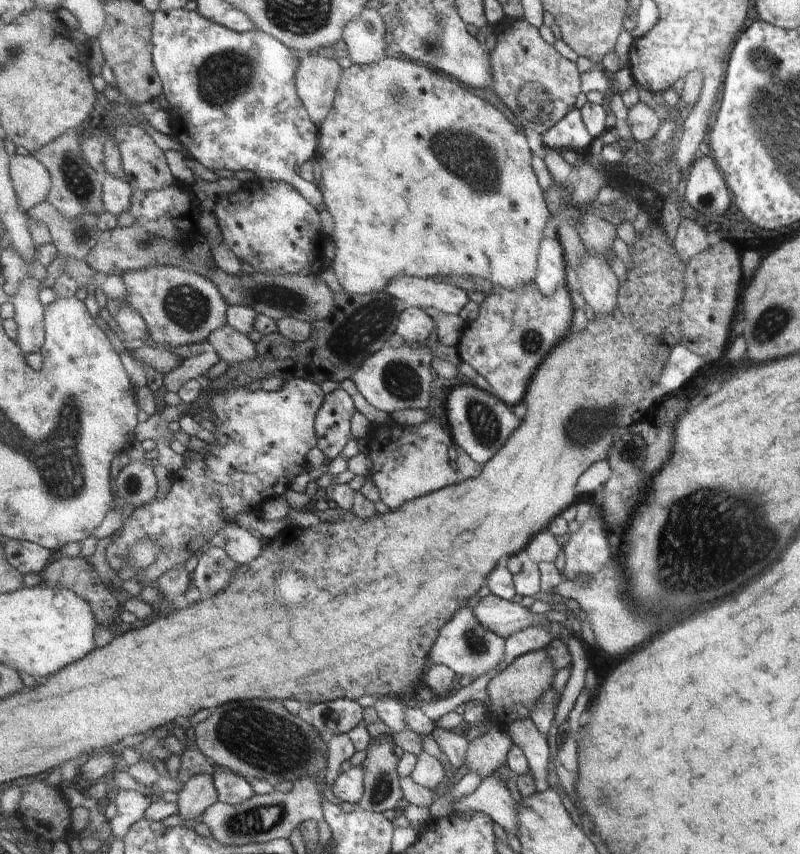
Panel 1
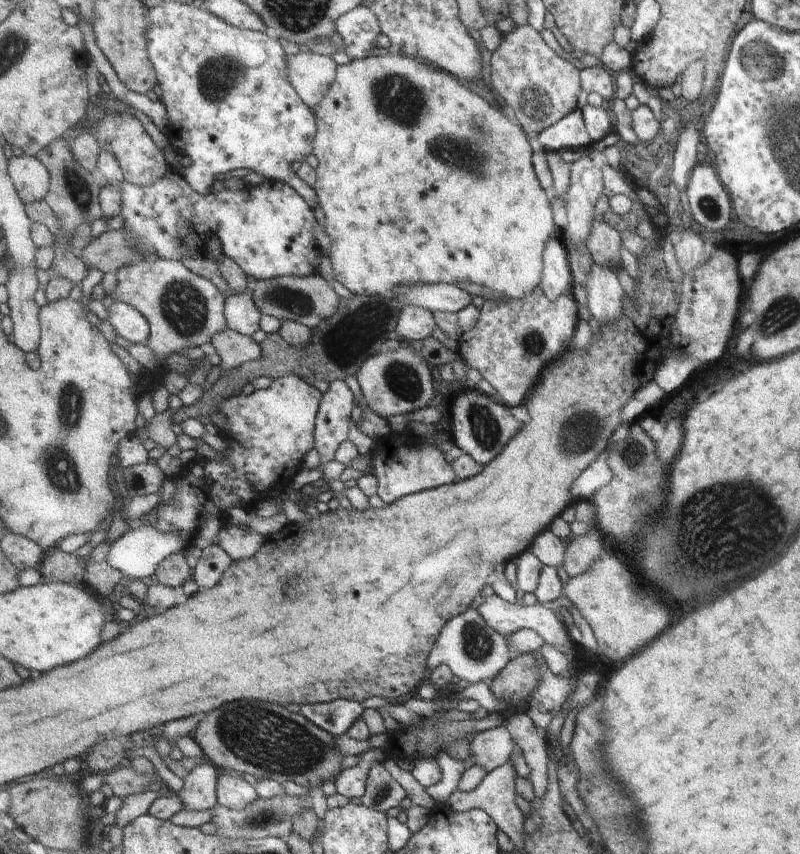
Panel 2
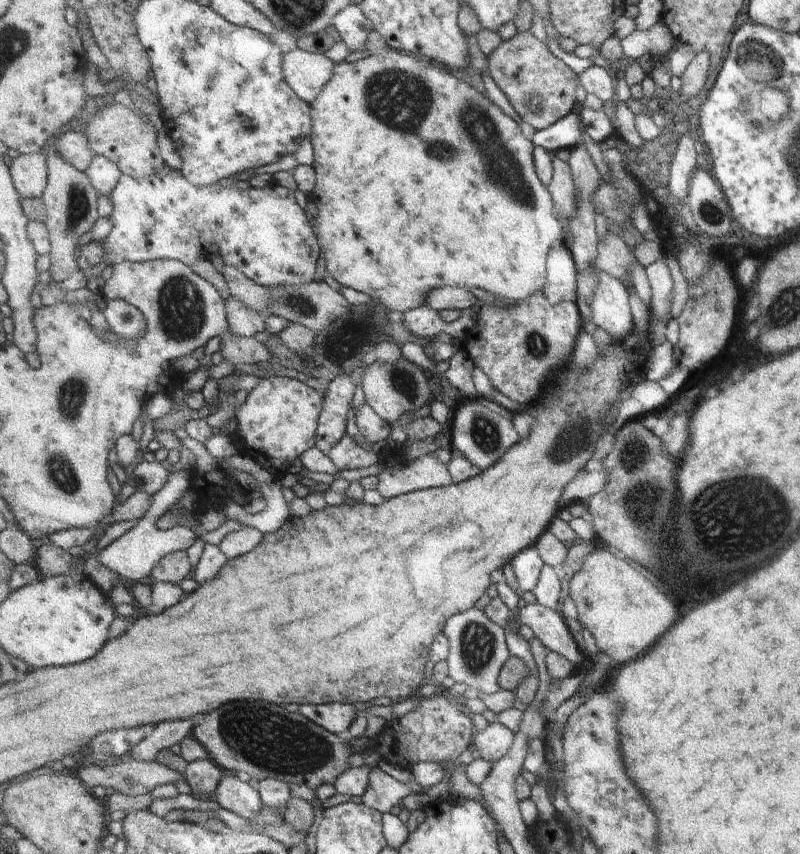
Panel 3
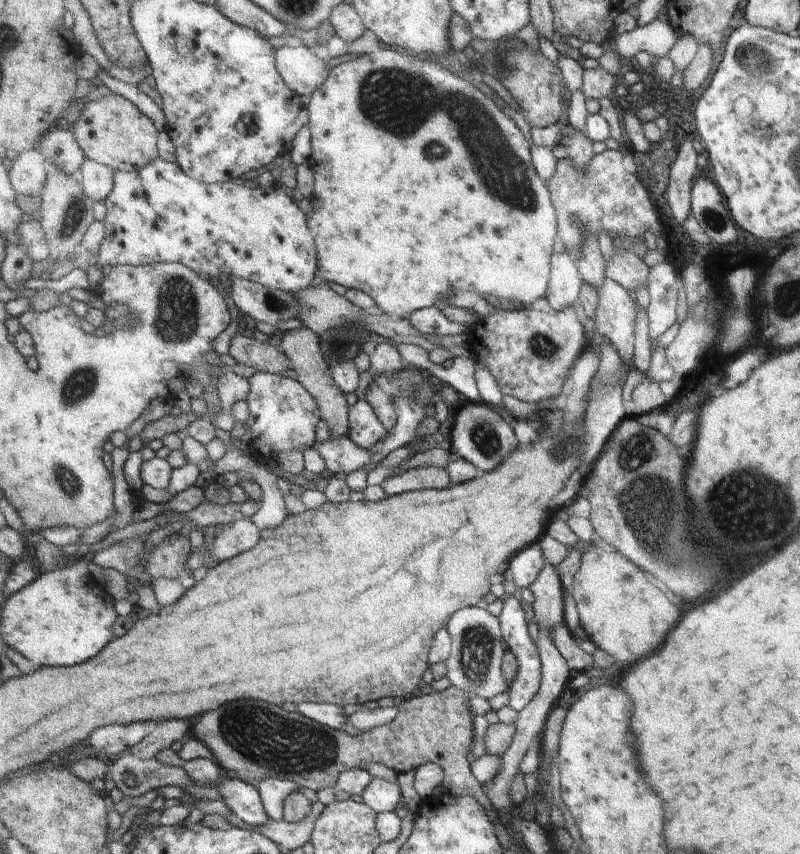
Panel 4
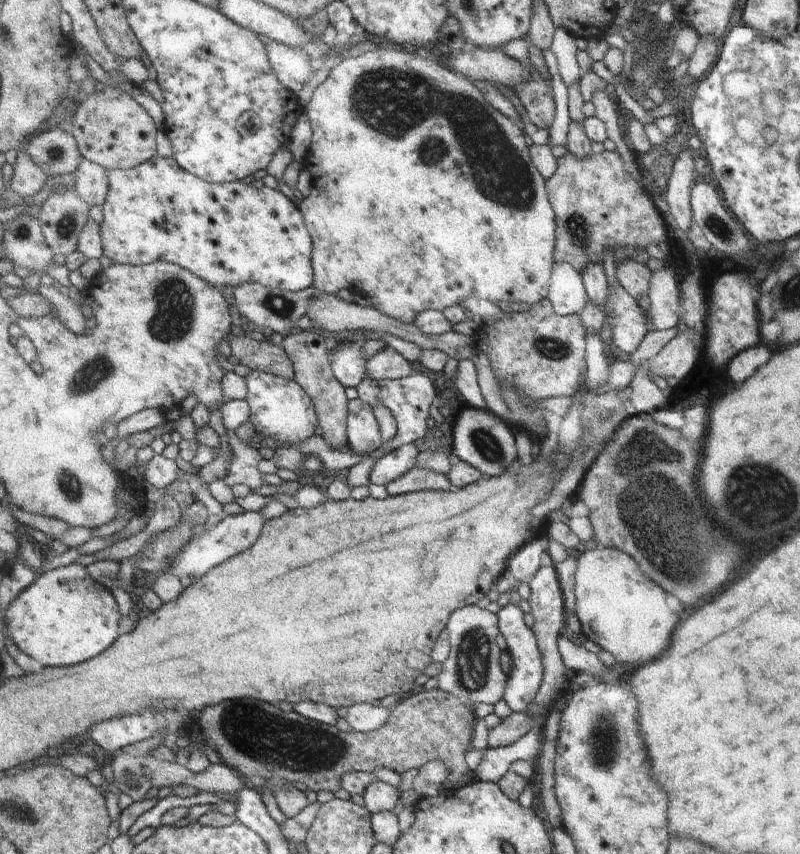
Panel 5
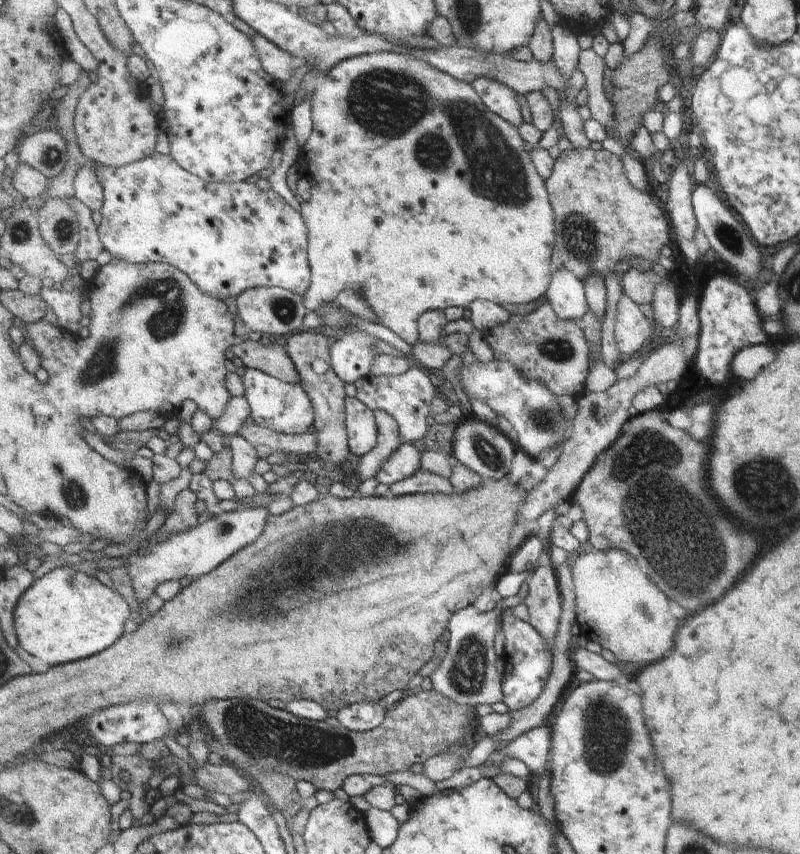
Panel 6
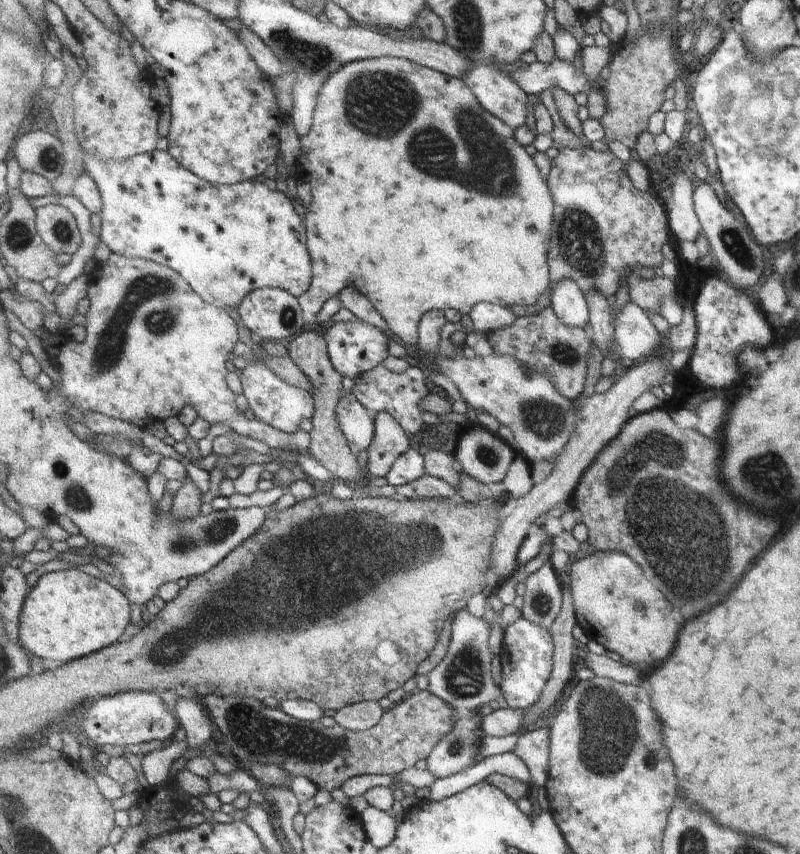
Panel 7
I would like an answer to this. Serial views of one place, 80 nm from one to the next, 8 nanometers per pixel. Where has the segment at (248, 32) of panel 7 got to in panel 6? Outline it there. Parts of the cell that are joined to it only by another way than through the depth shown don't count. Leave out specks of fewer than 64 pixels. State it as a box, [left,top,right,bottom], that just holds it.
[252,31,297,84]

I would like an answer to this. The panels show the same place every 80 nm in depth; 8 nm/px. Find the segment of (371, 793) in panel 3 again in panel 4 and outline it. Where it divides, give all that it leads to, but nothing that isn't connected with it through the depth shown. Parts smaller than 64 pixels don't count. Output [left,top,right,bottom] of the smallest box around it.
[362,777,403,813]

